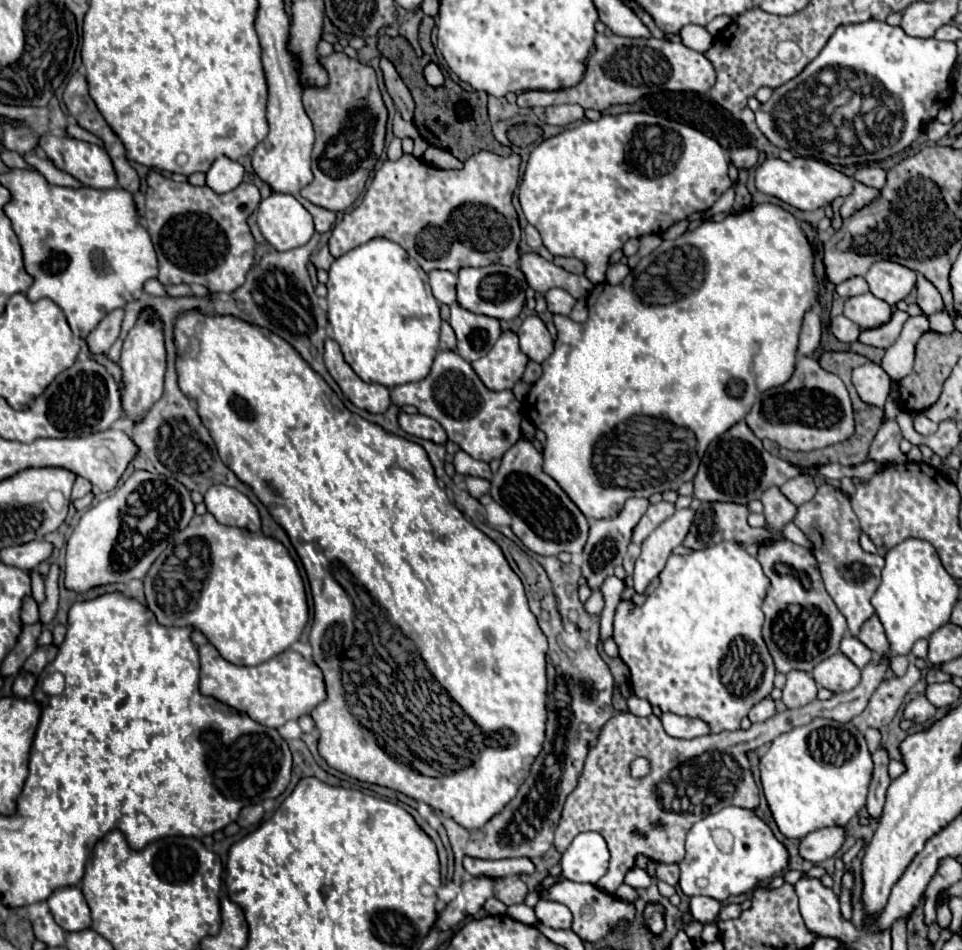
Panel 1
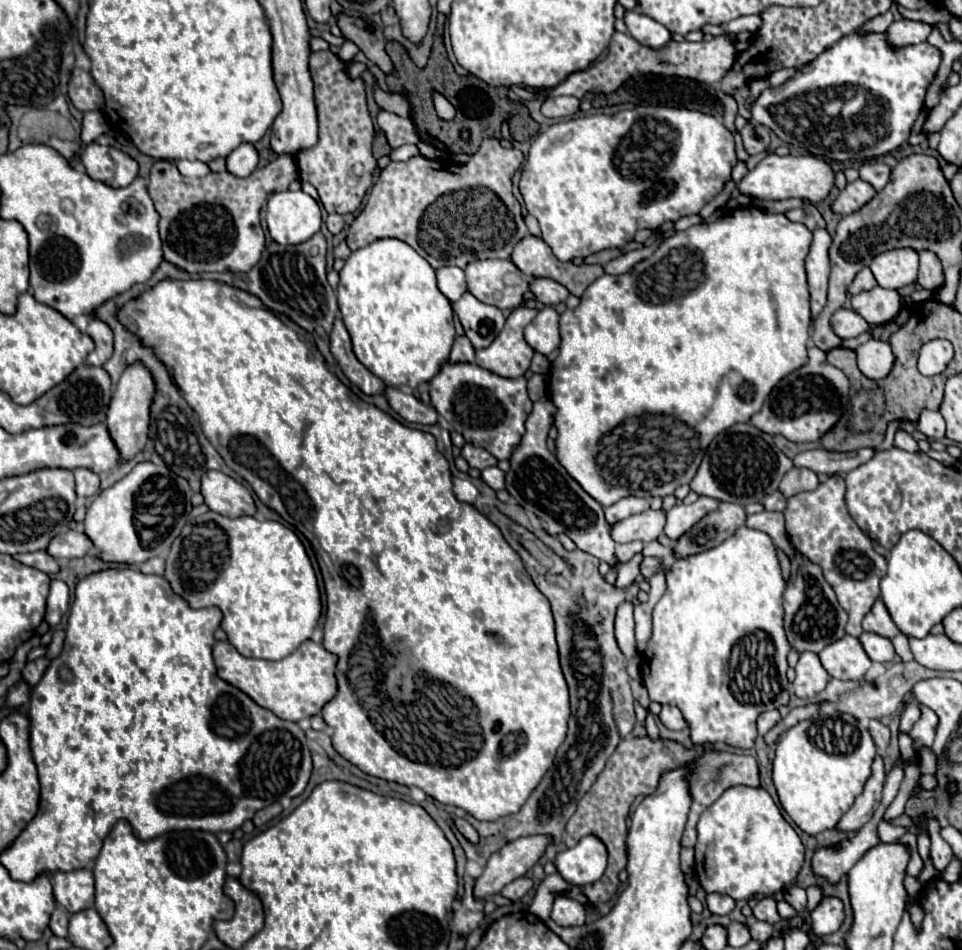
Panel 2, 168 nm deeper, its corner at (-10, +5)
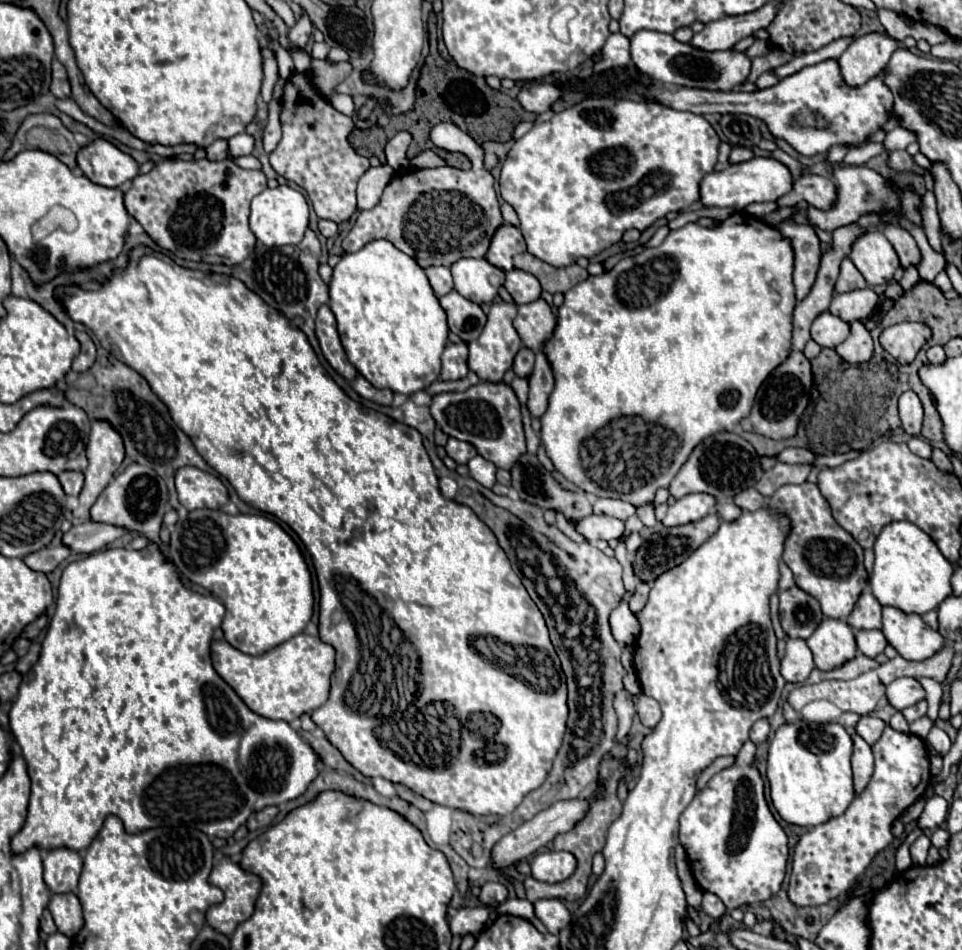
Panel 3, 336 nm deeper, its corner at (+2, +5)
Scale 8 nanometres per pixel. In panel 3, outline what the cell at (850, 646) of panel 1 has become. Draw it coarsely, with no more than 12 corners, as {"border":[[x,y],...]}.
{"border":[[856,631],[862,655],[878,657],[888,645],[882,631]]}

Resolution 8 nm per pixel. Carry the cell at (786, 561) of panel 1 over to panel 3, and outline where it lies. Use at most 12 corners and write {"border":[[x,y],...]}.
{"border":[[800,587],[780,593],[780,625],[808,639],[824,621],[816,597]]}

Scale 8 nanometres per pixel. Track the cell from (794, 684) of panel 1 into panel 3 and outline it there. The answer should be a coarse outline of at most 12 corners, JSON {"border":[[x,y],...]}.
{"border":[[786,641],[780,669],[788,683],[804,683],[814,669],[808,645]]}

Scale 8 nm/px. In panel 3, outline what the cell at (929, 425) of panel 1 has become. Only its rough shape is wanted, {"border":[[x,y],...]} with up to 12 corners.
{"border":[[914,391],[902,393],[900,419],[906,433],[922,435],[922,403]]}

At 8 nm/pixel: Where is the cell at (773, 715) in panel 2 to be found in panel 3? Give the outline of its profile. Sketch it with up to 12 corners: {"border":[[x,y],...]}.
{"border":[[758,719],[750,729],[754,743],[766,741],[770,731],[766,719]]}

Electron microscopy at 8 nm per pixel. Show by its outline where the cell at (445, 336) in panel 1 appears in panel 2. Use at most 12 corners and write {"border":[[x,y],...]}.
{"border":[[456,337],[452,363],[474,363],[468,337]]}

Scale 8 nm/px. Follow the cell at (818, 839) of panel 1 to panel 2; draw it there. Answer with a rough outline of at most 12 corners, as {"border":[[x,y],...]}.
{"border":[[876,755],[864,791],[838,823],[856,831],[880,805],[884,759]]}

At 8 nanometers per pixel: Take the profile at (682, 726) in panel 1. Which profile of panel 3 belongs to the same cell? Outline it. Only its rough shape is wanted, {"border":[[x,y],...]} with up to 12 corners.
{"border":[[646,695],[638,697],[638,717],[644,727],[654,729],[662,711]]}

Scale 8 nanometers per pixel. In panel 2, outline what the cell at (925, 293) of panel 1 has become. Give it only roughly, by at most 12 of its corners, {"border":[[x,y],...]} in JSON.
{"border":[[920,251],[918,283],[936,293],[944,285],[942,263]]}

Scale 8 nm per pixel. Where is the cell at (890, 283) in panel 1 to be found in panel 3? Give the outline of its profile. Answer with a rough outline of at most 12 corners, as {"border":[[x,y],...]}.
{"border":[[882,231],[862,235],[850,259],[870,287],[900,267]]}

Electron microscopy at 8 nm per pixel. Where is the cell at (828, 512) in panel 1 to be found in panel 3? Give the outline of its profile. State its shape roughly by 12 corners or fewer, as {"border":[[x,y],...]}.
{"border":[[816,483],[784,485],[784,561],[826,617],[868,587],[862,547]]}

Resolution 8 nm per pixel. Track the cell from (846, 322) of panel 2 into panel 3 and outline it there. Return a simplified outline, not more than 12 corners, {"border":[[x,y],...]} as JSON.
{"border":[[830,311],[812,323],[820,347],[836,347],[850,335],[850,325]]}

